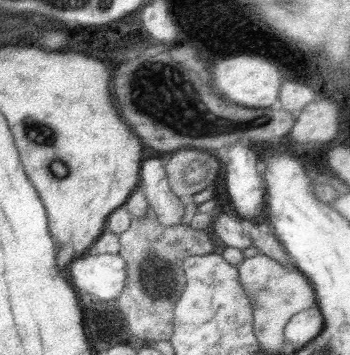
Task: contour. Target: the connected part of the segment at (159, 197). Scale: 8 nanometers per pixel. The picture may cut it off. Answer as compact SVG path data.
M146 158L140 164L140 184L138 184L158 216L158 222L164 226L180 226L180 218L184 214L184 200L178 198L170 186L164 170L164 160Z

